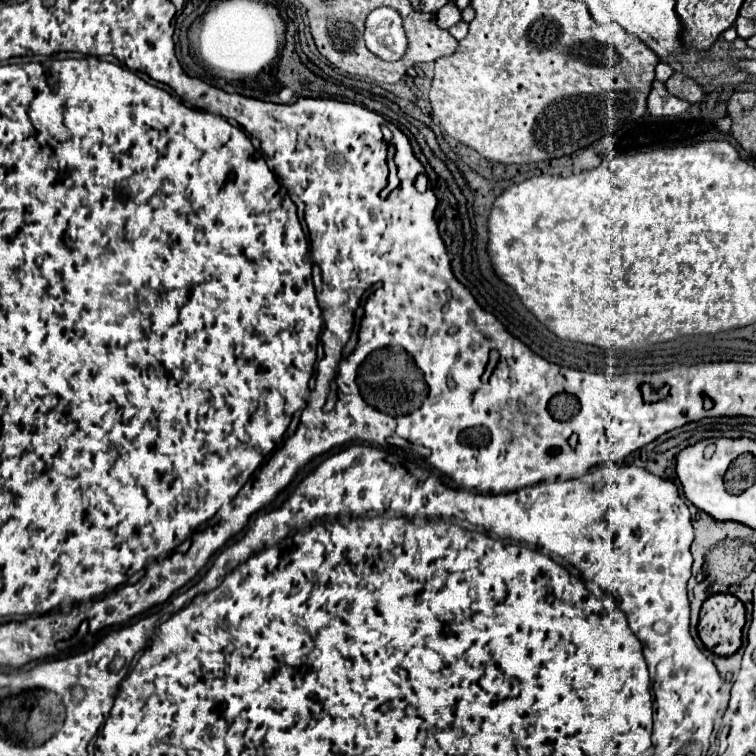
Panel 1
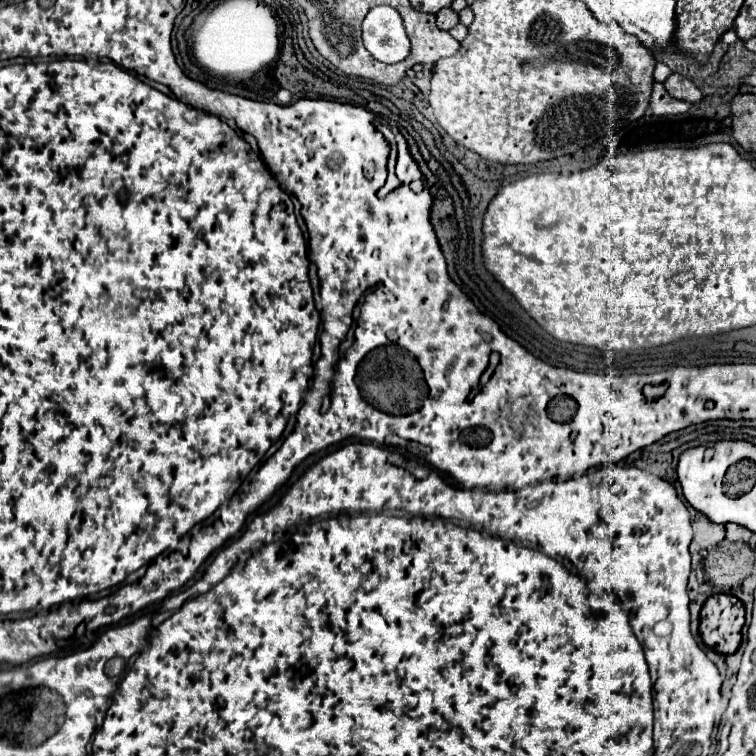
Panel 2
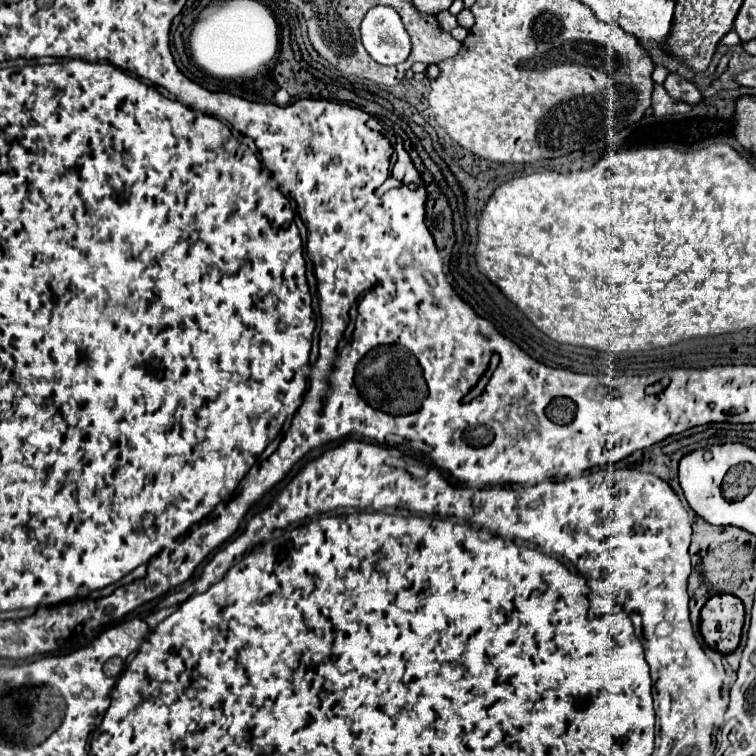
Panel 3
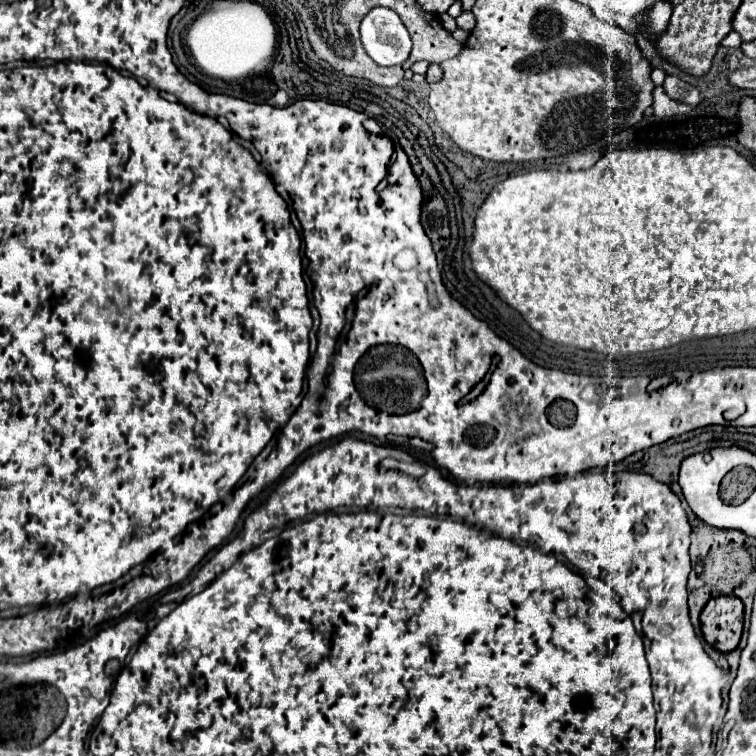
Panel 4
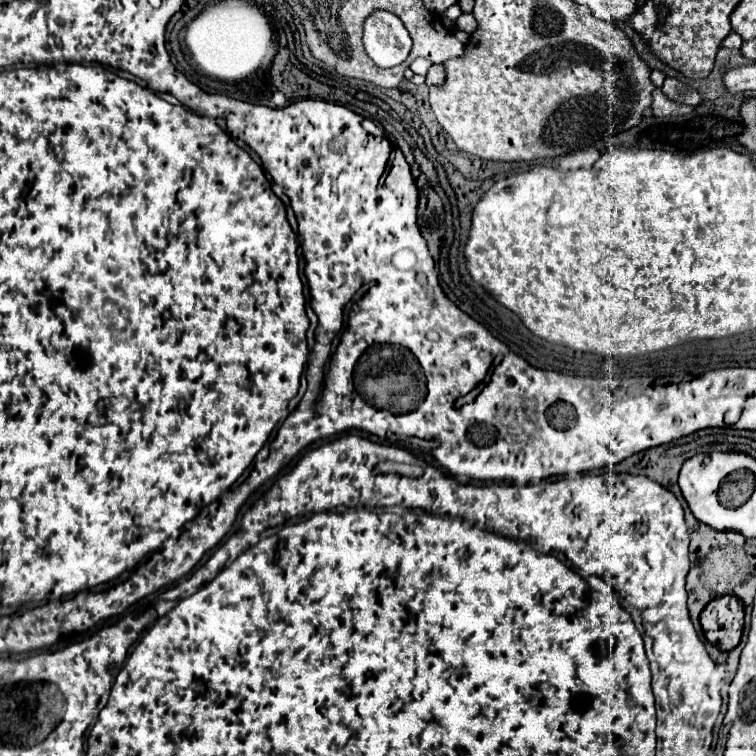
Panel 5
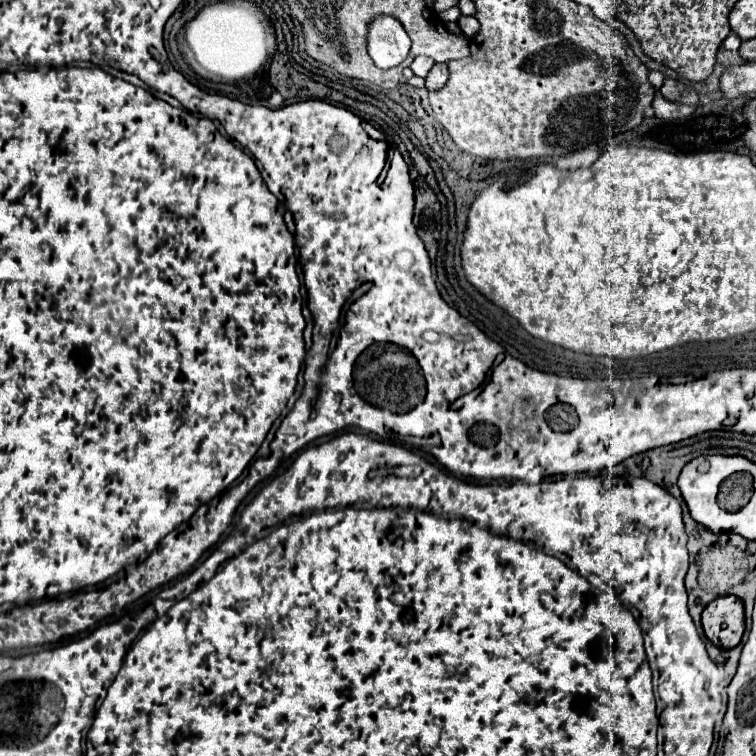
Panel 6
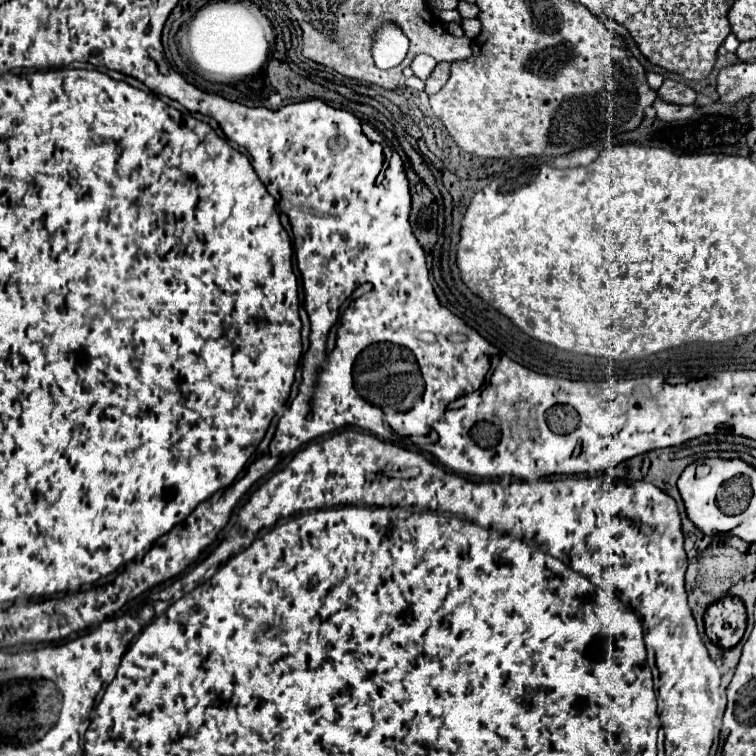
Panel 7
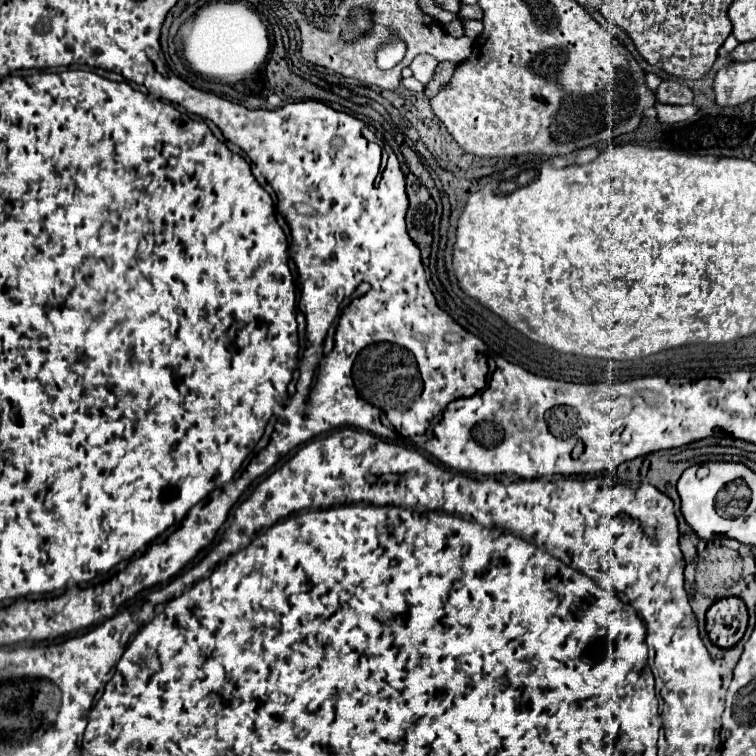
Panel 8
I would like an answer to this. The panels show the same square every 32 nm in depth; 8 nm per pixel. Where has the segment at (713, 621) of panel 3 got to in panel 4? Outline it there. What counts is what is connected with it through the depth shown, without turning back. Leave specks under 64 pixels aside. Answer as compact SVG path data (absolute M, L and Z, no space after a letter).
M716 596L708 600L701 613L704 640L720 652L732 652L740 642L744 626L742 601L736 596Z

